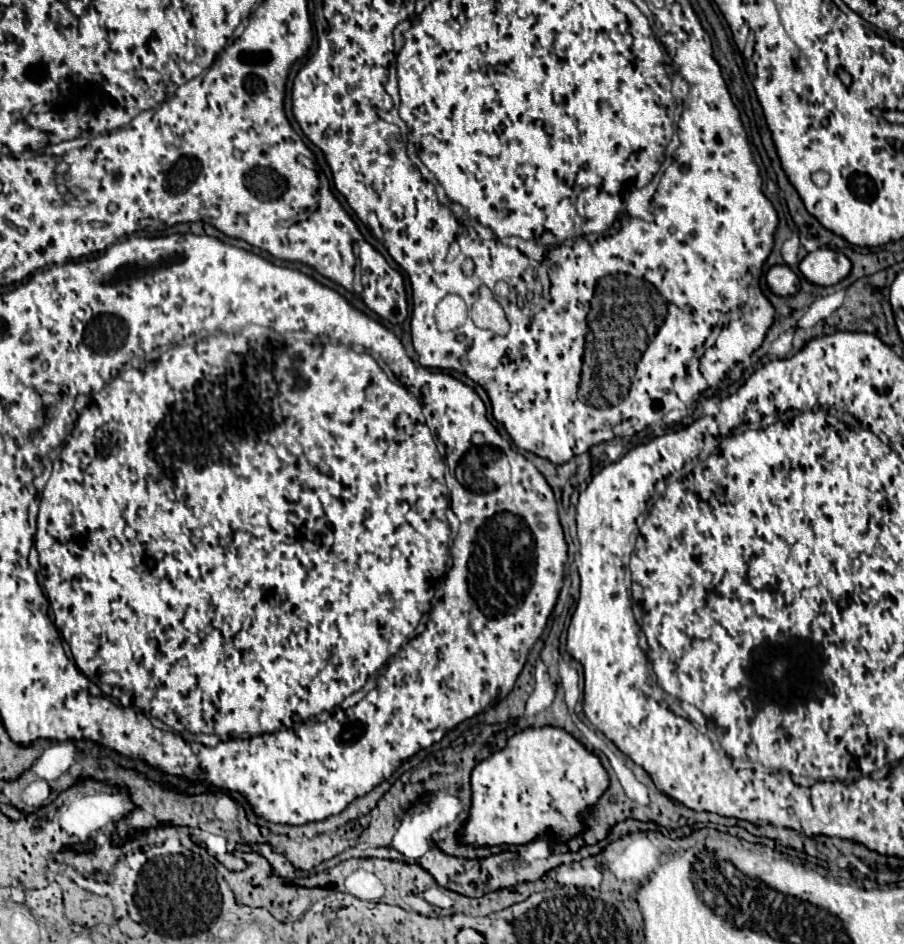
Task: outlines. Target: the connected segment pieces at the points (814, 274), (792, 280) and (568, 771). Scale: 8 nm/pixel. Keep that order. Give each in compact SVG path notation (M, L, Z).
M815 250L803 258L799 270L813 284L833 286L851 272L851 260L841 252Z
M773 266L767 272L767 284L773 290L773 294L777 294L777 296L791 296L799 290L797 288L799 278L789 266Z
M543 726L527 728L509 738L507 748L491 754L479 762L471 774L471 814L461 830L461 842L473 846L497 846L497 844L527 844L545 830L551 830L557 840L569 840L583 830L581 810L593 806L597 798L607 790L609 776L601 766L599 758L583 748L573 736L561 728Z

